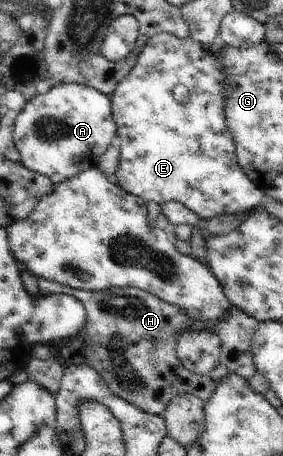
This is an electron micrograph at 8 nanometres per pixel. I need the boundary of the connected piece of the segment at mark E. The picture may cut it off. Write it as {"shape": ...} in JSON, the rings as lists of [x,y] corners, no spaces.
{"shape":[[[159,33],[153,35],[147,44],[143,47],[139,58],[135,66],[131,69],[131,72],[127,75],[125,80],[122,80],[118,84],[118,87],[114,90],[110,96],[112,100],[112,112],[113,120],[117,125],[117,136],[121,138],[121,147],[119,162],[117,170],[115,170],[113,176],[114,183],[119,185],[125,192],[141,198],[145,203],[158,202],[160,205],[169,202],[169,200],[177,200],[181,202],[203,219],[211,220],[216,216],[223,216],[223,214],[247,214],[251,212],[253,208],[257,208],[261,201],[267,196],[263,189],[261,189],[253,180],[249,180],[245,176],[245,172],[241,170],[241,166],[238,163],[238,156],[236,152],[235,140],[233,140],[233,134],[227,130],[227,118],[225,118],[225,104],[227,104],[227,84],[225,84],[225,78],[227,74],[223,74],[223,64],[221,64],[221,58],[223,54],[219,54],[223,48],[229,48],[227,44],[218,44],[213,42],[212,44],[201,44],[197,40],[193,40],[191,36],[185,36],[183,40],[177,38],[175,34],[171,33]]]}

